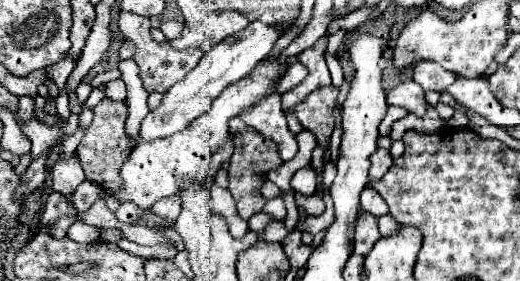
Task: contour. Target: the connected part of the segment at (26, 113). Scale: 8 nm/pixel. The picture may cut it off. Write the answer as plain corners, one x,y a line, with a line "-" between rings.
19,96
19,116
21,120
29,120
33,118
33,110
35,110
35,100
29,96

